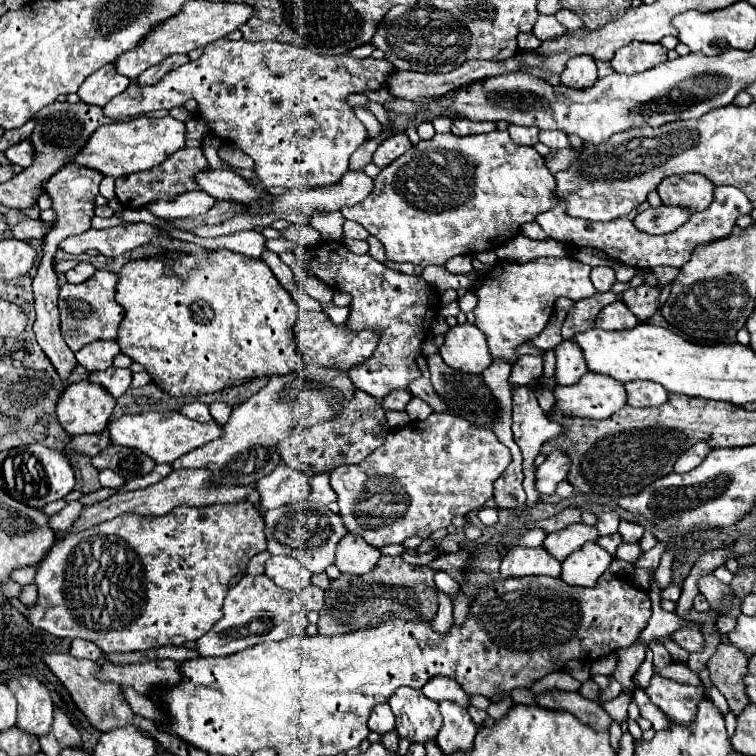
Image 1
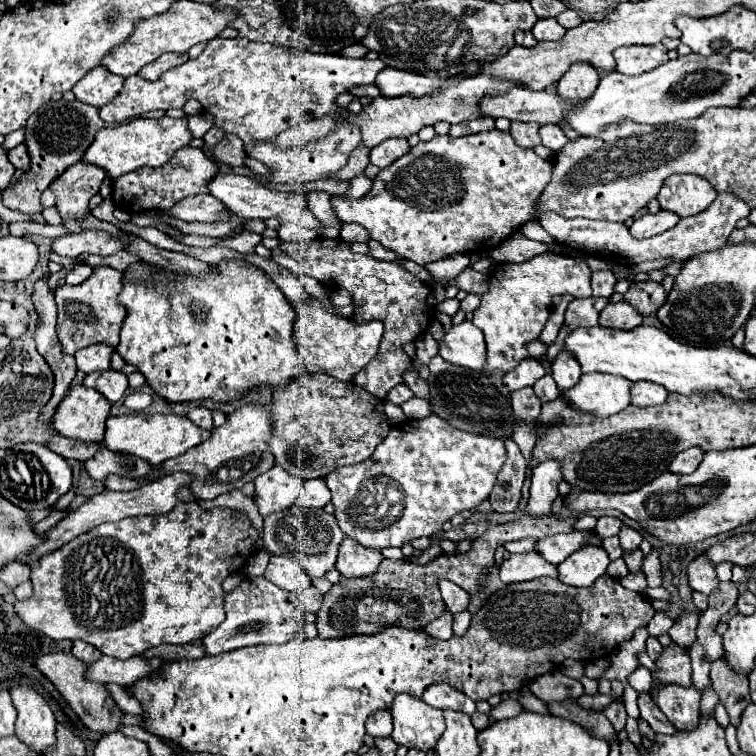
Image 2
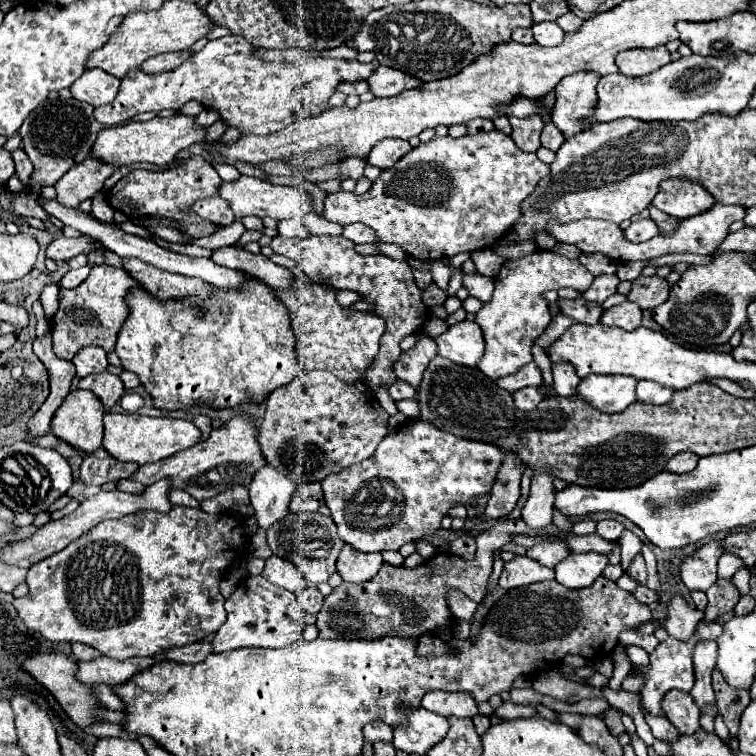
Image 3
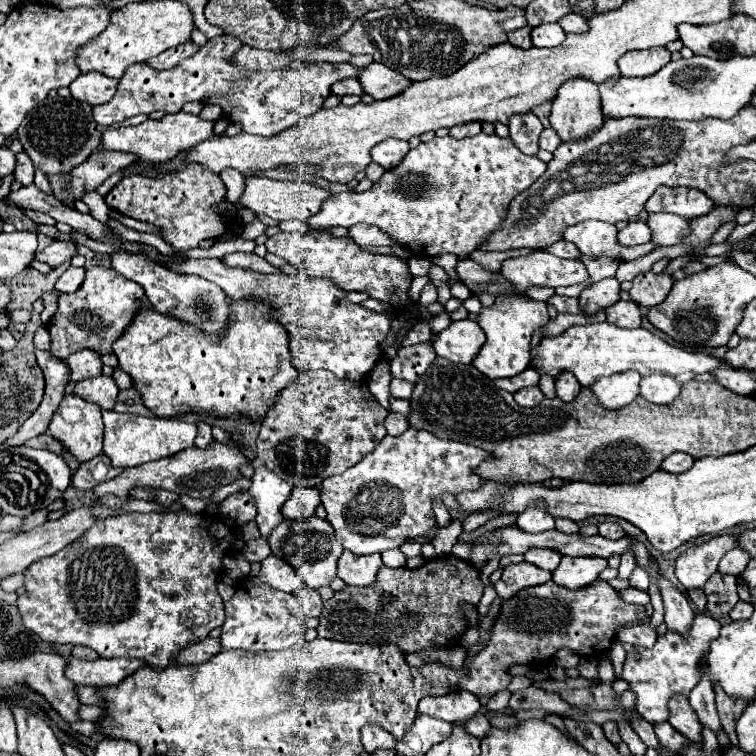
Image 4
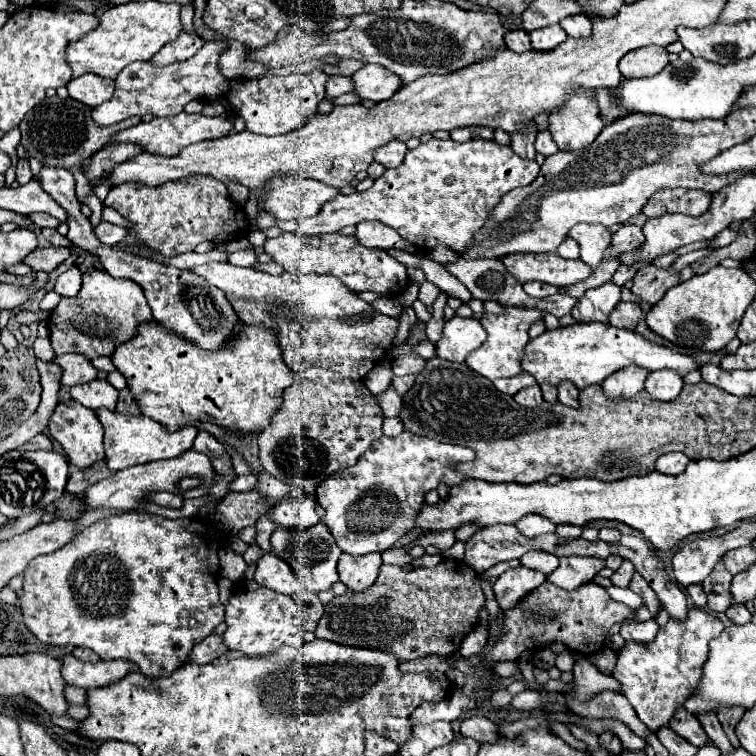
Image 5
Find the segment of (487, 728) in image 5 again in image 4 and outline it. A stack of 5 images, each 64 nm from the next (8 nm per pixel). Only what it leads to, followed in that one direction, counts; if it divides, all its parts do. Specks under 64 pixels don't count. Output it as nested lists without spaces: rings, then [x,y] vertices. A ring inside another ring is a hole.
[[[476,714],[476,716],[470,718],[464,726],[466,726],[466,730],[468,730],[470,734],[474,734],[474,736],[478,736],[478,738],[484,738],[484,736],[488,734],[488,730],[490,730],[490,720],[488,720],[488,716],[484,716],[484,714]]]

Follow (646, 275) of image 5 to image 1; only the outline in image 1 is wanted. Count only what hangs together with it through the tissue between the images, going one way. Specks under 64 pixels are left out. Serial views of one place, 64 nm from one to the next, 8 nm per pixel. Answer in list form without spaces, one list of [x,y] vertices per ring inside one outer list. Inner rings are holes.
[[[638,286],[638,288],[628,288],[624,294],[622,294],[622,302],[632,310],[632,314],[638,318],[638,320],[648,320],[652,318],[652,314],[658,310],[658,296],[660,296],[660,290],[654,286]]]

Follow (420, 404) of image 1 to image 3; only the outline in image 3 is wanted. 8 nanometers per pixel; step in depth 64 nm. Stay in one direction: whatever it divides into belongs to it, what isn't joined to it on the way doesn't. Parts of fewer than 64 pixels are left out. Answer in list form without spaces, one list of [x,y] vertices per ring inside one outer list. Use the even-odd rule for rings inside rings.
[[[410,398],[410,400],[400,400],[396,406],[398,406],[398,410],[400,410],[406,418],[410,418],[410,420],[418,420],[418,418],[420,418],[418,400],[414,400],[414,398]]]

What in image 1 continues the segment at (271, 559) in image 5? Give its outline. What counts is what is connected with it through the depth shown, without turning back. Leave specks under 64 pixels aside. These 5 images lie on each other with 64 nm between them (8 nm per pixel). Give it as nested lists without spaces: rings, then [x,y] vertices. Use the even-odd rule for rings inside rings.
[[[270,556],[266,562],[266,576],[280,588],[300,592],[310,584],[310,572],[292,556]]]

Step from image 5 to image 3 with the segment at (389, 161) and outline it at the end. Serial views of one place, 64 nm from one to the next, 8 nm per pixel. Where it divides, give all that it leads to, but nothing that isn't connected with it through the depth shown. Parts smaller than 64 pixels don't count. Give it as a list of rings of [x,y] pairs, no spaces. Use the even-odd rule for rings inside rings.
[[[388,138],[382,140],[380,144],[376,144],[376,148],[372,148],[372,152],[368,154],[368,164],[378,166],[382,170],[392,168],[406,152],[410,152],[410,144],[406,140],[396,140],[396,138]]]

